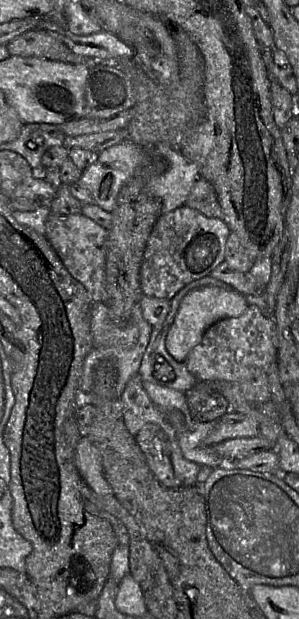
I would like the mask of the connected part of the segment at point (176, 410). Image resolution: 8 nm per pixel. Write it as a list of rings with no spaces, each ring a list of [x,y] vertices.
[[[143,382],[143,387],[150,397],[151,401],[163,411],[168,422],[173,426],[176,436],[183,453],[183,456],[192,462],[198,463],[201,466],[210,466],[218,468],[224,458],[218,455],[213,446],[204,445],[204,440],[215,428],[217,421],[199,422],[196,421],[189,410],[186,392],[181,392],[158,383]]]

